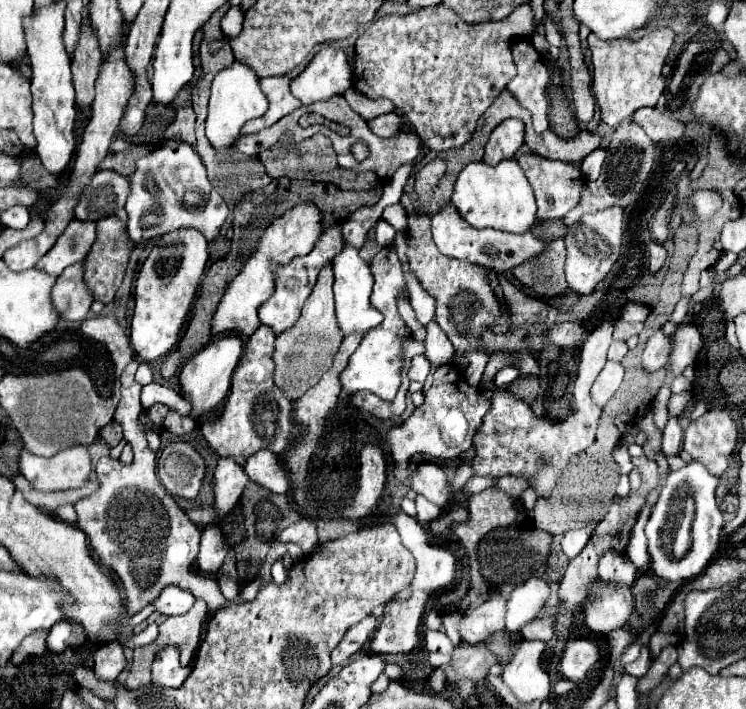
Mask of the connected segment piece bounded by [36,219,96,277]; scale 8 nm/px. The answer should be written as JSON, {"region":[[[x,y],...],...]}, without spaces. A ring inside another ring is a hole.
{"region":[[[72,221],[66,231],[60,235],[56,245],[38,261],[38,269],[58,277],[68,265],[82,261],[92,243],[96,241],[96,223],[88,221]]]}

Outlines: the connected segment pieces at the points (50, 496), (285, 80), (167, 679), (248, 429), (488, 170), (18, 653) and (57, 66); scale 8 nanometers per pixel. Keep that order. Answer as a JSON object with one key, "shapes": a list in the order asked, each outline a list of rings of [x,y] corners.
{"shapes":[[[[16,477],[14,479],[16,487],[24,493],[24,499],[28,499],[28,503],[32,503],[34,507],[40,507],[40,509],[46,509],[46,511],[56,511],[58,507],[62,505],[74,505],[76,501],[84,499],[84,497],[90,497],[92,493],[96,493],[98,489],[98,483],[94,481],[88,481],[84,487],[80,487],[78,491],[60,491],[60,493],[40,493],[36,489],[30,487],[30,483],[24,479],[24,477]]],[[[276,75],[276,77],[262,79],[264,91],[270,99],[270,109],[262,117],[244,123],[244,127],[240,129],[240,135],[252,135],[266,127],[272,127],[278,119],[292,113],[296,107],[302,107],[302,103],[290,91],[290,81],[292,81],[290,75]]],[[[170,646],[161,651],[152,664],[152,683],[160,687],[180,687],[190,669],[180,667],[179,650]]],[[[260,325],[256,329],[256,333],[246,341],[244,355],[232,373],[230,395],[220,419],[202,423],[202,433],[206,433],[208,445],[220,457],[234,457],[240,465],[244,465],[246,459],[260,449],[270,449],[274,455],[284,455],[288,443],[292,443],[292,435],[300,431],[300,427],[292,423],[292,403],[282,389],[274,385],[274,339],[276,335],[270,327]]],[[[516,159],[500,161],[498,165],[486,165],[484,161],[468,163],[468,167],[458,175],[452,203],[462,219],[478,229],[490,227],[508,233],[528,233],[536,223],[534,191]]],[[[36,631],[36,633],[32,633],[32,635],[28,635],[22,643],[20,643],[20,647],[14,651],[14,655],[12,655],[12,663],[16,663],[16,665],[20,665],[24,659],[28,659],[28,657],[38,657],[38,655],[42,655],[44,651],[46,651],[46,631]]],[[[52,1],[44,7],[34,7],[26,19],[26,49],[32,67],[32,109],[34,109],[34,135],[36,135],[36,153],[42,165],[54,173],[62,175],[68,171],[74,149],[74,121],[76,121],[76,101],[72,85],[72,59],[64,47],[64,1]]]]}

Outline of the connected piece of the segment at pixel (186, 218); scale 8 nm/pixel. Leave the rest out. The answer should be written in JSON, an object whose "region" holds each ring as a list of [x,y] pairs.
{"region":[[[164,141],[160,147],[140,157],[136,161],[136,171],[128,177],[128,181],[128,233],[134,243],[150,241],[182,227],[198,229],[210,243],[228,215],[224,199],[212,189],[206,177],[206,167],[194,147],[186,141]]]}

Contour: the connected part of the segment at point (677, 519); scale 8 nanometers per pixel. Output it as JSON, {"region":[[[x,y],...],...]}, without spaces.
{"region":[[[690,461],[686,467],[672,471],[646,523],[648,551],[652,557],[652,571],[664,581],[684,581],[700,575],[718,549],[720,529],[724,517],[716,505],[718,477],[702,463]]]}

